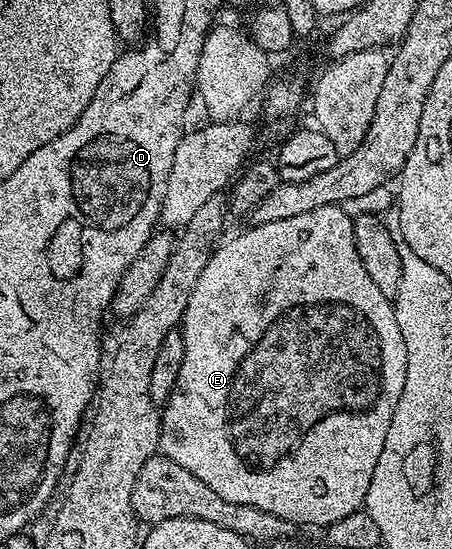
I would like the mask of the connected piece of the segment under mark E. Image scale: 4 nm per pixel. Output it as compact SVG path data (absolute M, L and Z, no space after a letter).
M342 205L313 208L313 212L289 216L289 220L251 226L244 234L229 239L227 243L224 241L216 249L209 264L205 264L197 280L197 288L193 288L193 296L189 296L189 304L183 313L181 333L185 360L181 360L177 384L162 407L159 424L162 457L181 464L181 468L185 468L185 472L193 472L197 480L205 480L217 496L225 496L225 500L233 500L233 504L253 504L299 528L326 528L349 516L349 512L364 509L369 480L373 480L373 468L377 468L381 448L385 448L385 436L389 432L397 400L401 400L401 392L405 388L407 353L395 307L392 299L381 296L369 272L365 272L361 256L357 256L352 215L343 210L346 209Z

